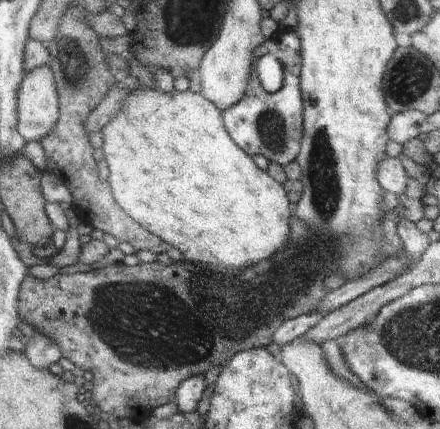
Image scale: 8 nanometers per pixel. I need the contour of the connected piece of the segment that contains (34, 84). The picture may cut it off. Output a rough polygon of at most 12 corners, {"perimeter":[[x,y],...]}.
{"perimeter":[[50,65],[26,72],[17,129],[40,142],[59,119]]}

